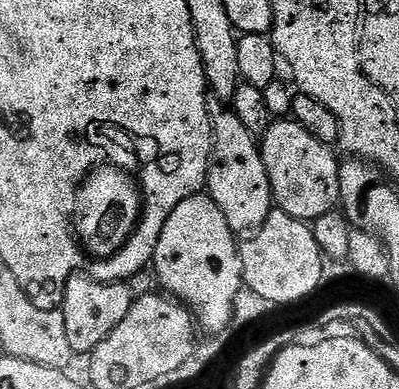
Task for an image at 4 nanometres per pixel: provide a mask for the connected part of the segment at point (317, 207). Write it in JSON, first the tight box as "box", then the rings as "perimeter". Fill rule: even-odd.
{"box":[261,117,340,221],"perimeter":[[[283,117],[272,122],[263,136],[261,136],[261,150],[267,176],[271,182],[271,194],[278,210],[289,213],[295,219],[314,221],[320,219],[325,213],[336,210],[339,198],[339,169],[340,160],[335,160],[335,155],[330,146],[323,144],[313,137],[312,133],[296,123],[291,117]]]}

